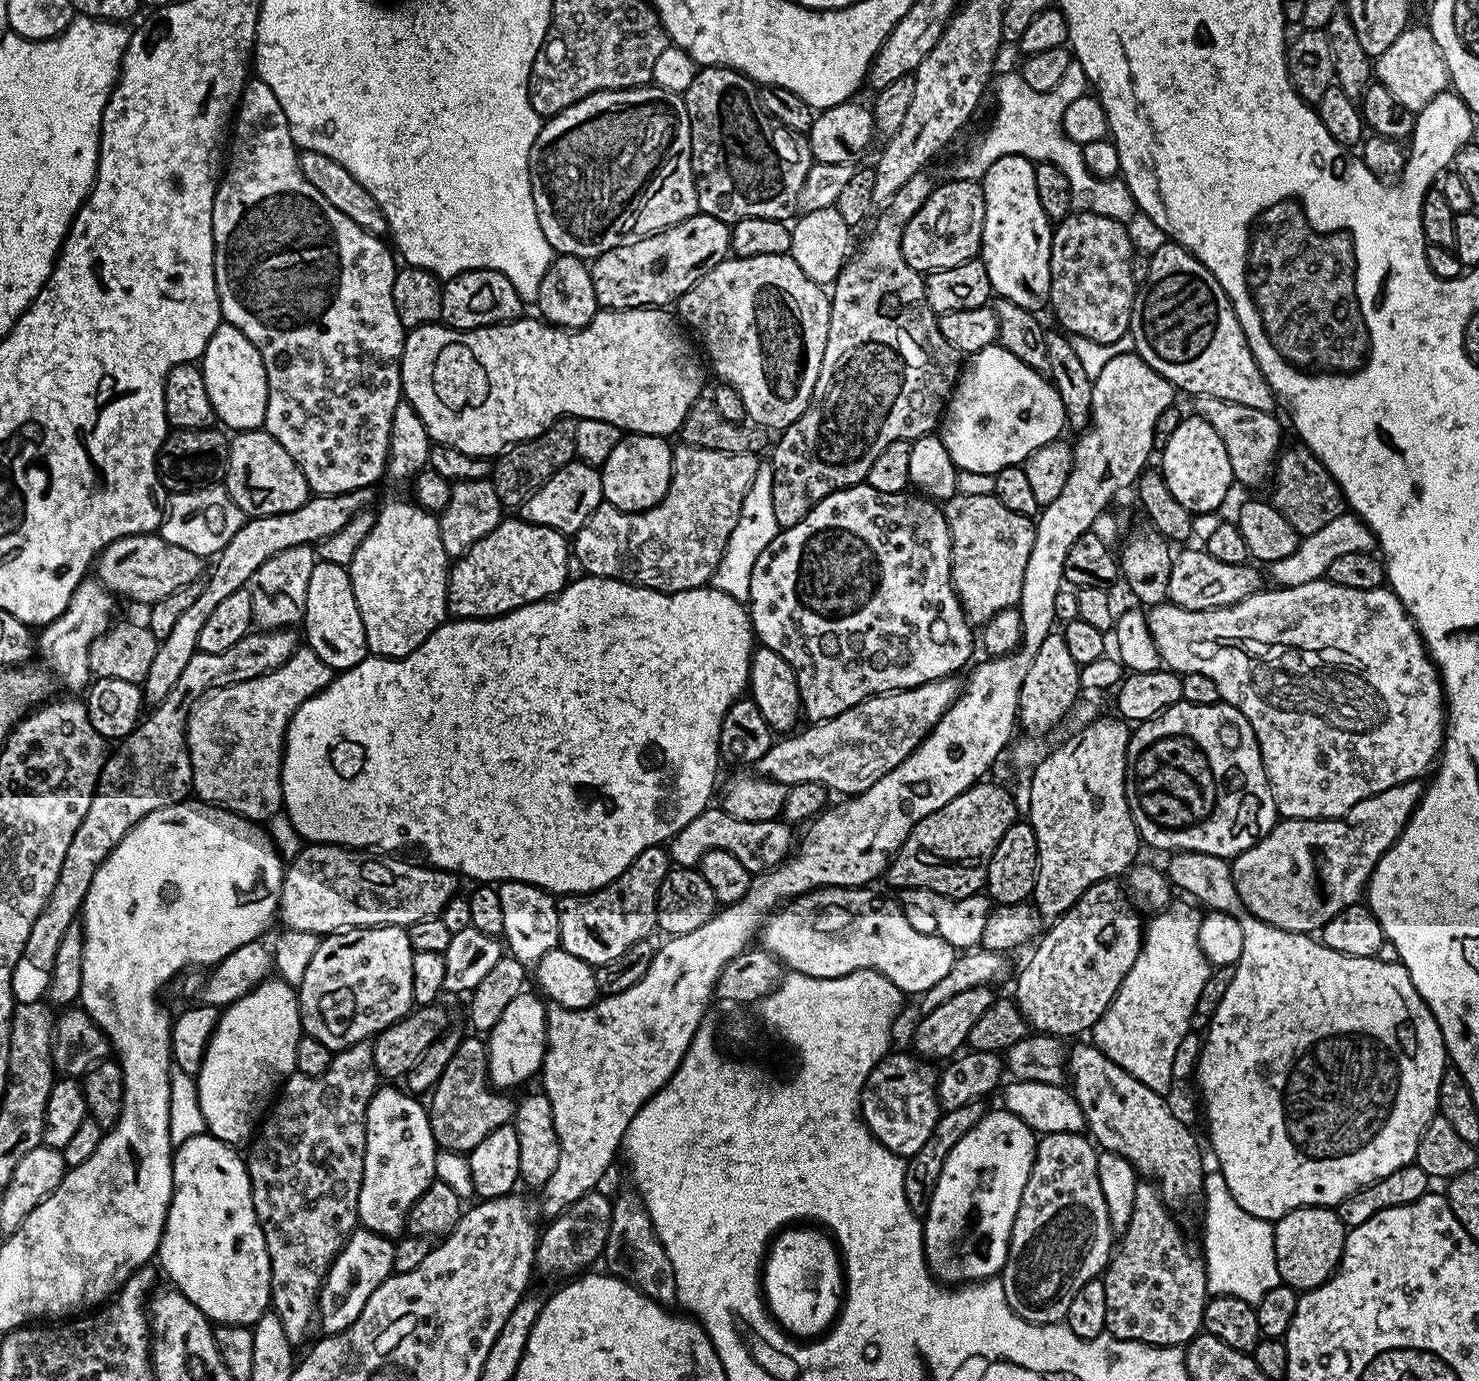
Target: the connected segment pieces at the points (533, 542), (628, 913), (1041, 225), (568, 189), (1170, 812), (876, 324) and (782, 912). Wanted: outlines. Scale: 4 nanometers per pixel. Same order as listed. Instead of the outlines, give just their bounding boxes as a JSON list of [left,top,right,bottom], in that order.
[[448,518,570,620],[557,847,670,965],[979,156,1054,313],[530,86,697,258],[1126,702,1278,858],[770,171,962,530],[758,887,958,994]]

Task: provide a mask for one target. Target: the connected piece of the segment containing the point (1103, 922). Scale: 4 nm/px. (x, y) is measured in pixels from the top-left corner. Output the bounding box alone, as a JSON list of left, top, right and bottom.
[1014,878,1146,1038]

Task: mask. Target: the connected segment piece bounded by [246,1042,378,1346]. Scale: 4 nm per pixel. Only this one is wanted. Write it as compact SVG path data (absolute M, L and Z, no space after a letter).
M371 1043L344 1048L333 1055L323 1076L296 1072L285 1079L275 1097L274 1107L263 1117L262 1127L251 1141L252 1149L246 1152L254 1210L266 1238L266 1250L270 1254L270 1308L282 1322L286 1338L294 1346L300 1346L307 1338L308 1327L314 1324L318 1316L320 1287L328 1276L334 1258L358 1227L358 1194L362 1186L366 1150L366 1110L377 1087Z

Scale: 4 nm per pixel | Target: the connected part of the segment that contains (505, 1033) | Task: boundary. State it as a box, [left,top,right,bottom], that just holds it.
[486,990,548,1090]

